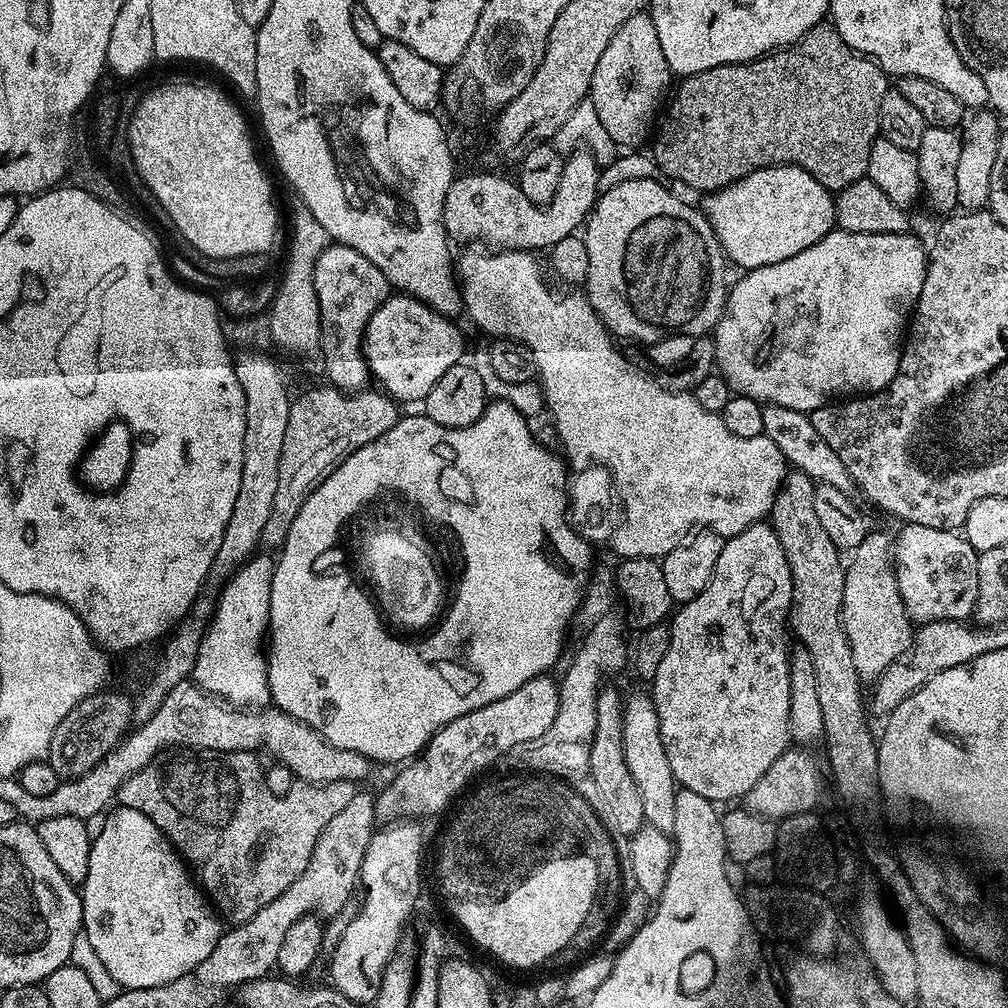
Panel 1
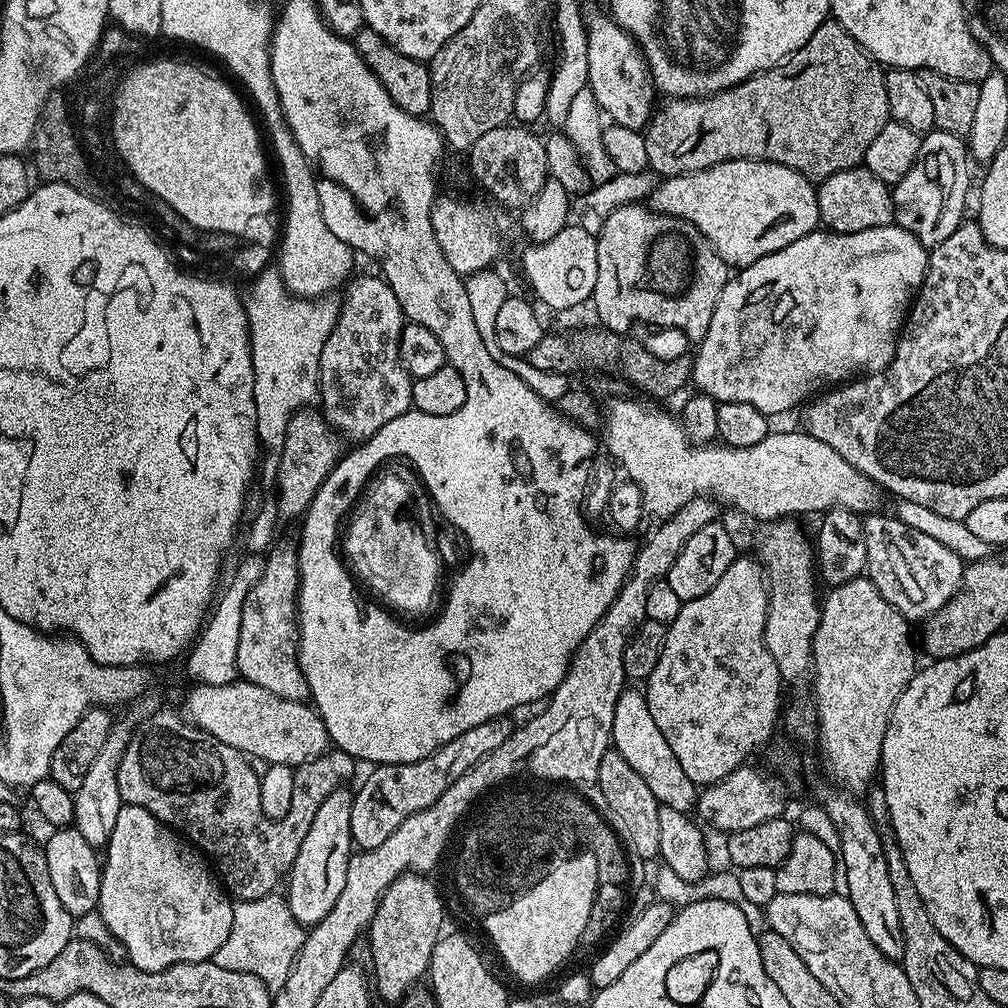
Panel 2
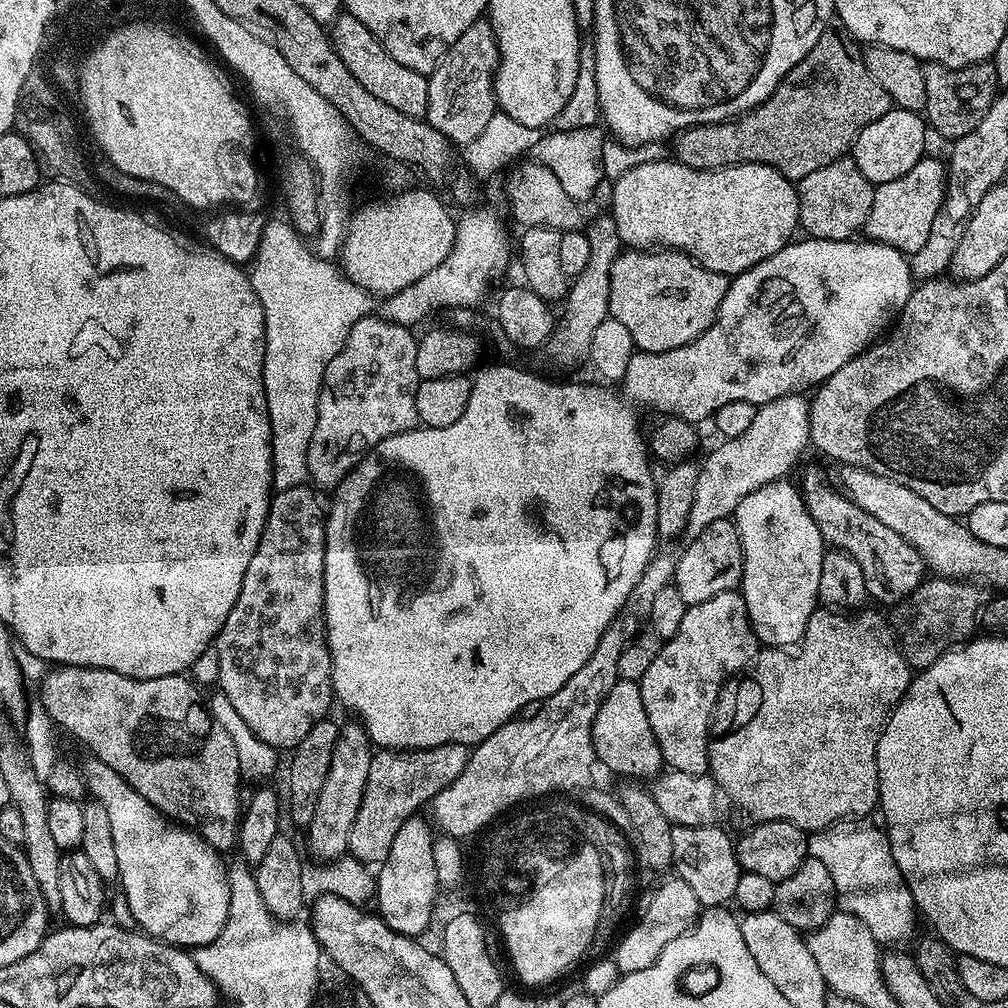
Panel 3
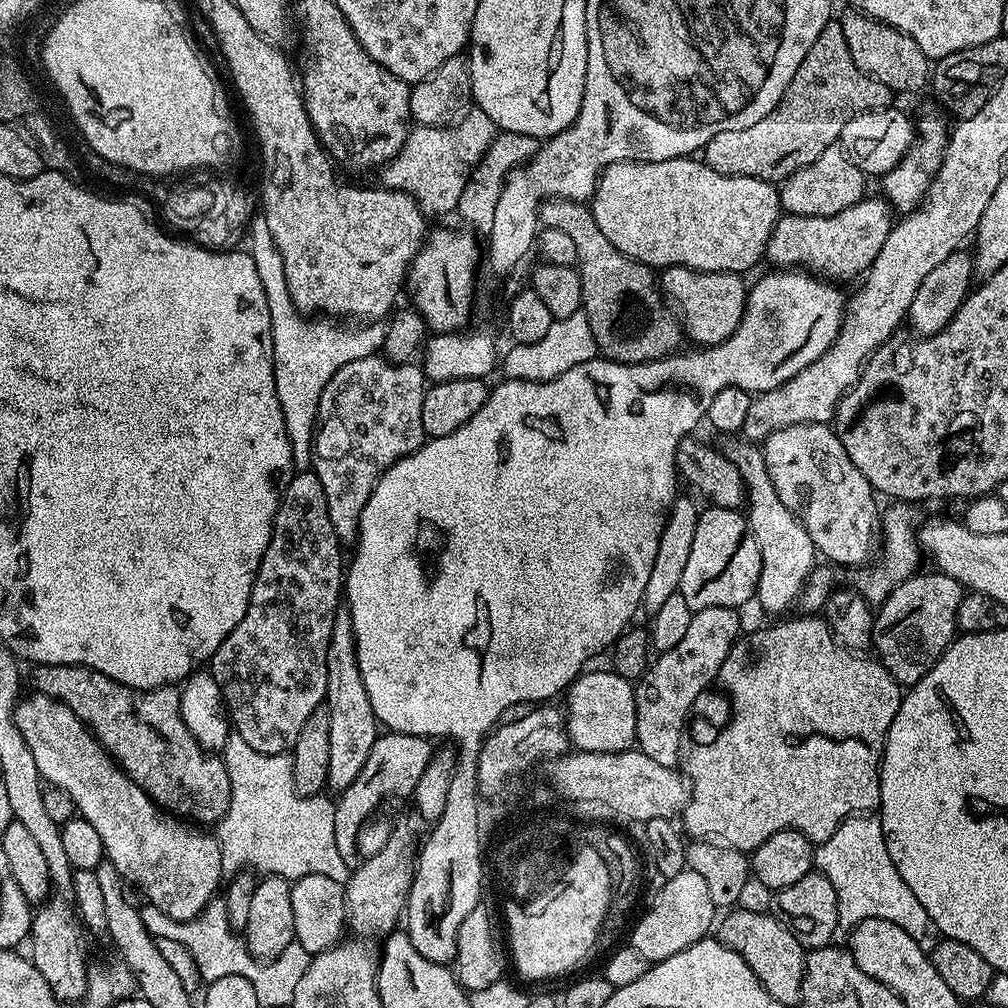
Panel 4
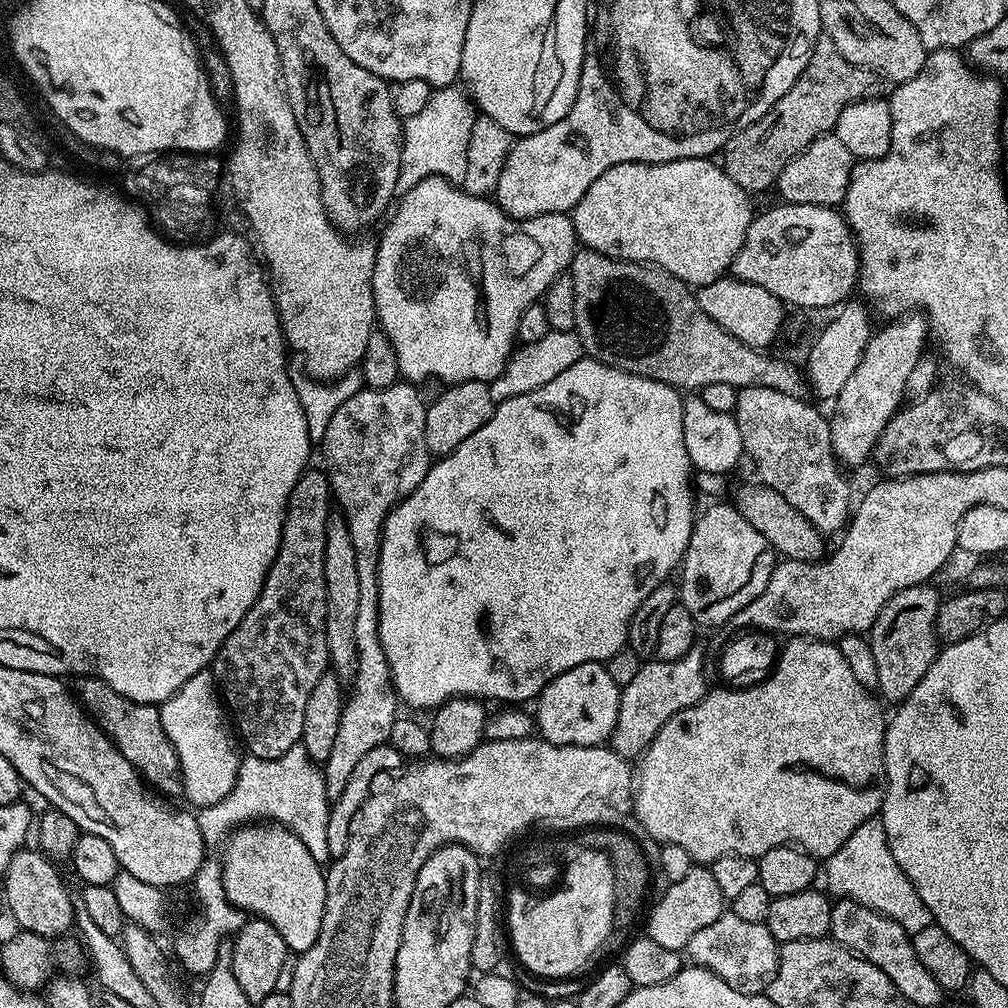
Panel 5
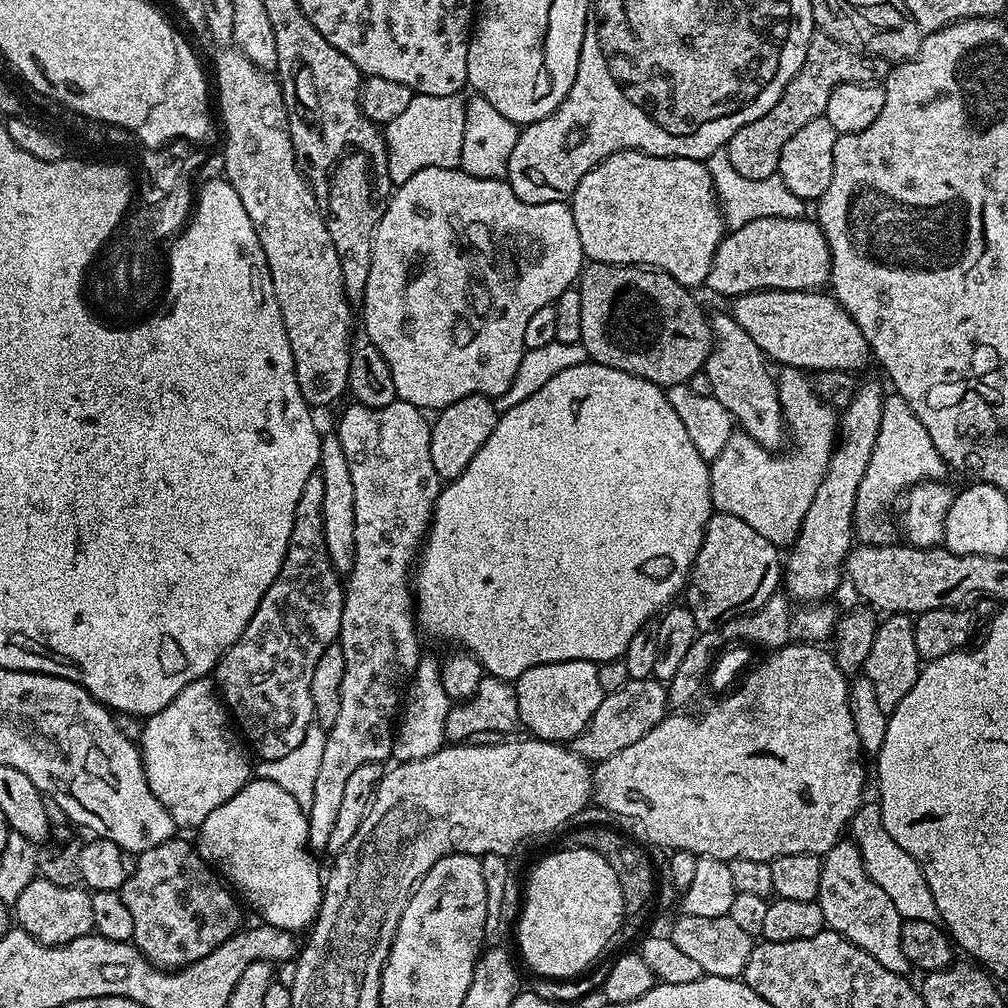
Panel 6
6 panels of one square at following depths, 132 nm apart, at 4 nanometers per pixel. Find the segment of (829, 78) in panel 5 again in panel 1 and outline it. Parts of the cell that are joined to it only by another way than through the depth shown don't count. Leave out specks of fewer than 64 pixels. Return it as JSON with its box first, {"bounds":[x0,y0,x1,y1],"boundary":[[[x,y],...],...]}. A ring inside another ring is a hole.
{"bounds":[650,22,890,194],"boundary":[[[830,22],[816,24],[802,39],[794,44],[789,44],[787,48],[781,48],[774,52],[769,52],[767,56],[759,56],[757,60],[751,60],[745,64],[723,64],[714,66],[705,72],[699,72],[693,76],[685,76],[675,85],[670,99],[666,104],[666,111],[663,113],[664,125],[660,128],[660,133],[655,133],[656,145],[650,149],[650,155],[656,161],[665,176],[668,176],[677,185],[685,184],[688,188],[693,188],[699,194],[711,194],[718,189],[724,188],[728,184],[738,182],[746,178],[754,170],[759,168],[776,168],[779,164],[792,164],[795,168],[806,170],[813,176],[823,188],[835,194],[840,192],[850,182],[858,182],[865,179],[868,174],[868,163],[870,162],[870,146],[880,136],[880,111],[882,110],[882,98],[890,90],[888,84],[889,77],[883,68],[874,60],[869,60],[867,56],[846,46],[842,42],[842,34]]]}

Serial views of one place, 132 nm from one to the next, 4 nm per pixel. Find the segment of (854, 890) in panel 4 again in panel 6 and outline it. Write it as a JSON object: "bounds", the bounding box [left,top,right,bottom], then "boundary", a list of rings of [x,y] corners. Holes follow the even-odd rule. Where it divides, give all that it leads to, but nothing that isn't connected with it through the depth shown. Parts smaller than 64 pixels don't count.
{"bounds":[850,803,940,924],"boundary":[[[861,803],[854,814],[850,825],[851,839],[855,840],[862,862],[866,866],[866,874],[882,888],[883,893],[894,902],[894,910],[898,910],[901,921],[921,920],[931,924],[940,924],[938,906],[934,906],[934,894],[930,894],[930,886],[926,886],[926,878],[914,858],[890,838],[886,831],[886,822],[882,822],[879,803]]]}

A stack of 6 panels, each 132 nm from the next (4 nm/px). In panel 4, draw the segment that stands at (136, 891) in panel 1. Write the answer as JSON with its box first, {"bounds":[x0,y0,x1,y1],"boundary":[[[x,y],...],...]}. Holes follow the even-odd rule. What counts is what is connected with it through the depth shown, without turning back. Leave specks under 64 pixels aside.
{"bounds":[16,694,222,919],"boundary":[[[32,694],[29,700],[24,698],[17,703],[16,725],[18,730],[22,730],[22,738],[26,738],[26,746],[30,746],[30,754],[34,754],[34,762],[38,762],[41,777],[51,787],[66,790],[77,813],[83,820],[90,822],[94,830],[98,830],[107,863],[114,865],[125,881],[136,885],[147,903],[158,907],[170,918],[195,919],[217,895],[222,884],[222,857],[215,835],[211,831],[193,826],[187,819],[165,811],[156,801],[151,800],[108,755],[106,749],[78,718],[78,714],[70,710],[70,706],[49,696]]]}

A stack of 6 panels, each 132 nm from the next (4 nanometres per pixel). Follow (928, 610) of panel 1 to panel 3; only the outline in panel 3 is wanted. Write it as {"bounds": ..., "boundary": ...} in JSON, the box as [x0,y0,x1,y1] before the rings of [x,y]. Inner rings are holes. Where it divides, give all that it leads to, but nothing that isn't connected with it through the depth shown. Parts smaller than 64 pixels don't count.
{"bounds":[802,476,924,606],"boundary":[[[808,476],[804,484],[802,483],[804,505],[810,510],[810,518],[814,518],[825,545],[850,554],[850,558],[854,558],[858,566],[862,566],[866,590],[873,601],[881,600],[882,603],[888,604],[887,606],[899,604],[919,584],[924,583],[924,560],[918,554],[918,550],[914,550],[914,546],[910,546],[910,542],[902,538],[902,534],[894,534],[890,526],[878,522],[874,514],[866,514],[866,510],[859,508],[843,491],[833,488],[823,484],[816,476]]]}

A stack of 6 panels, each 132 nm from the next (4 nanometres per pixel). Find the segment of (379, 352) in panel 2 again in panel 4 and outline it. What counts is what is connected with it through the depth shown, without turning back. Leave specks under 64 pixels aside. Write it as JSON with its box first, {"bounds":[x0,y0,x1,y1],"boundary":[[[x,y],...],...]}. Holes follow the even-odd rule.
{"bounds":[311,354,426,545],"boundary":[[[380,354],[363,356],[362,358],[358,358],[358,362],[346,362],[346,366],[342,366],[342,370],[338,370],[330,378],[330,382],[326,382],[326,386],[322,390],[322,398],[318,402],[318,410],[316,411],[316,439],[312,441],[311,471],[315,472],[318,482],[322,482],[322,491],[326,494],[326,510],[330,510],[330,523],[333,524],[334,534],[339,538],[341,545],[355,545],[356,535],[360,533],[362,510],[366,506],[366,502],[370,498],[374,486],[379,482],[380,475],[383,474],[391,464],[398,462],[402,458],[406,458],[412,452],[417,452],[418,449],[426,443],[424,427],[422,426],[422,402],[424,401],[425,391],[426,377],[424,369],[419,363],[409,362],[405,364],[394,364]]]}

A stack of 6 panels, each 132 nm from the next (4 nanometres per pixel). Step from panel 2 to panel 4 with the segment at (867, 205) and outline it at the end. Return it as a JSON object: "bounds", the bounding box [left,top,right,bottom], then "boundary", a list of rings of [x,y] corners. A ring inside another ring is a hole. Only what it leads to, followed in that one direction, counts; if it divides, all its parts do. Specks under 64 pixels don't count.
{"bounds":[778,142,865,216],"boundary":[[[837,142],[826,146],[810,166],[802,166],[802,170],[782,181],[778,188],[780,207],[789,216],[837,216],[842,210],[865,199],[864,183],[864,172],[850,162],[850,154],[846,154],[844,147]]]}

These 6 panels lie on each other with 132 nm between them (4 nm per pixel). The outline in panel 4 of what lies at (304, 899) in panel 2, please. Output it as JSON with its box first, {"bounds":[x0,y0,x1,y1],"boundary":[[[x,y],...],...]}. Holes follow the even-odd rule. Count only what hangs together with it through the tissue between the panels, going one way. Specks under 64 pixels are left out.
{"bounds":[324,608,378,790],"boundary":[[[344,608],[336,611],[330,642],[327,644],[324,704],[330,714],[330,770],[327,787],[343,790],[350,786],[350,782],[354,782],[354,778],[358,778],[358,770],[366,766],[366,754],[370,754],[370,746],[374,746],[378,735],[374,706],[370,706],[370,694],[366,694],[366,682],[362,682],[362,670],[358,670],[352,619]]]}

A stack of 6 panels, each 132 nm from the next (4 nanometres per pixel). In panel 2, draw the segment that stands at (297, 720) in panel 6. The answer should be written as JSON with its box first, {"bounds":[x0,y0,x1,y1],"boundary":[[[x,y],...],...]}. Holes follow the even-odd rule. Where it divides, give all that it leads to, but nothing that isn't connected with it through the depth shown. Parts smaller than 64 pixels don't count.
{"bounds":[235,543,307,701],"boundary":[[[295,543],[279,544],[264,556],[262,578],[258,578],[246,594],[242,626],[238,630],[235,671],[239,679],[262,686],[262,690],[270,690],[270,694],[278,694],[278,698],[307,701],[306,678],[296,658],[300,645],[296,610],[296,595],[300,593],[300,554]]]}

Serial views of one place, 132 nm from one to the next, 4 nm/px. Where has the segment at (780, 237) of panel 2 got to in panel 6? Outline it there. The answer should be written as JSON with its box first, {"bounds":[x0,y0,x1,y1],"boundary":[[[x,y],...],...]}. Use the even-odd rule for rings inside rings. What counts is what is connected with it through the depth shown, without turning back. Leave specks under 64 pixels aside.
{"bounds":[570,152,726,290],"boundary":[[[615,152],[610,158],[603,160],[594,170],[578,182],[574,194],[570,198],[570,207],[574,214],[574,226],[578,226],[578,238],[582,238],[582,250],[589,261],[598,264],[631,264],[657,268],[660,272],[670,274],[674,282],[689,290],[699,289],[704,283],[706,274],[710,272],[710,262],[714,258],[714,250],[718,250],[721,240],[726,235],[724,215],[720,212],[720,202],[716,199],[716,191],[708,173],[707,163],[690,158],[674,158],[673,156],[651,156],[645,152]]]}

